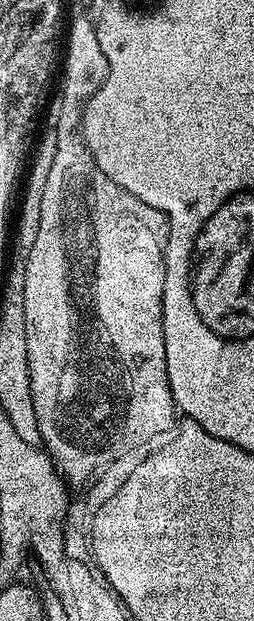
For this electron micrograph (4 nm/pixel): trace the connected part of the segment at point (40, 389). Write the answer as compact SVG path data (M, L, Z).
M91 19L73 22L72 29L68 32L68 49L65 52L63 49L62 52L62 66L63 62L64 81L60 84L60 97L58 97L59 106L63 111L55 119L55 144L50 149L52 161L48 164L48 173L42 176L44 188L38 205L40 217L36 220L36 237L28 248L28 254L26 253L23 257L25 262L25 339L29 344L27 357L31 363L30 398L37 418L38 430L41 432L40 444L52 457L57 472L64 477L64 483L68 485L70 503L67 519L88 522L93 517L88 510L94 510L94 506L98 504L98 464L126 452L130 446L136 448L138 444L144 444L150 434L154 434L156 430L168 428L171 419L178 416L178 409L166 378L166 346L162 330L162 298L166 282L164 245L168 238L168 217L154 210L154 206L146 206L146 202L134 198L134 194L122 190L118 182L106 178L98 162L94 162L84 141L82 131L84 108L88 104L88 99L99 90L102 83L101 74L107 73L108 70L106 54L102 54L102 46L98 42L98 34Z

